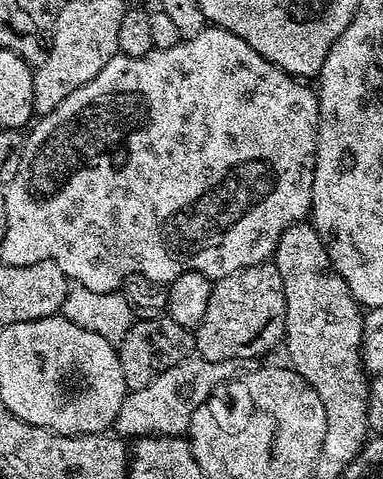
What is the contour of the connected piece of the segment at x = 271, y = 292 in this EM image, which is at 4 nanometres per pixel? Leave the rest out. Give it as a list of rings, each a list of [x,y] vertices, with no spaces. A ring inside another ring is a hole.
[[[271,261],[259,262],[213,281],[206,316],[202,316],[202,324],[194,332],[195,353],[215,362],[235,358],[256,360],[259,354],[266,353],[283,339],[285,324],[286,292],[282,272],[278,272]]]

